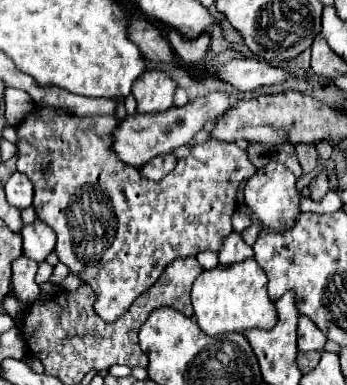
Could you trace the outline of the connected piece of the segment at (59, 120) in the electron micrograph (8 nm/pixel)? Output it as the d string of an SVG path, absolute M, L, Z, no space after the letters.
M33 108L31 114L17 126L17 134L19 134L19 144L17 144L17 170L27 174L27 178L33 182L35 188L35 200L33 200L33 208L37 212L37 218L41 222L45 222L47 226L51 226L57 234L57 246L55 252L59 256L59 262L63 262L71 274L77 274L85 284L89 284L95 290L95 312L105 320L105 322L113 322L119 316L123 316L131 304L145 292L149 290L159 276L163 274L163 270L177 258L185 258L185 256L195 256L203 250L213 250L219 252L223 246L223 240L233 232L233 224L231 224L231 216L237 208L237 190L239 184L243 180L249 180L257 168L247 160L247 150L235 142L219 142L219 140L207 140L203 144L193 146L191 154L187 158L177 158L175 168L171 170L169 176L165 176L159 182L151 182L145 180L137 168L127 166L123 162L119 162L119 158L115 158L115 154L111 152L111 132L117 126L117 118L115 116L75 116L69 114L65 110L59 108Z

